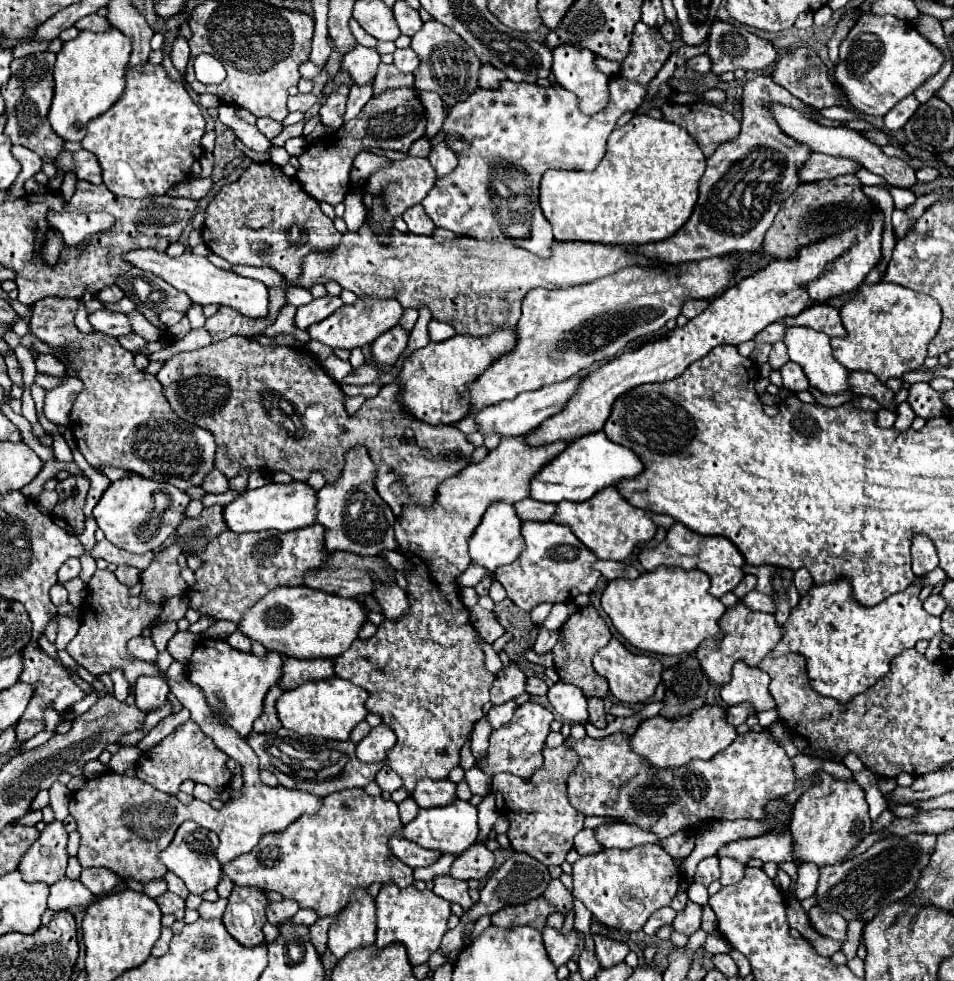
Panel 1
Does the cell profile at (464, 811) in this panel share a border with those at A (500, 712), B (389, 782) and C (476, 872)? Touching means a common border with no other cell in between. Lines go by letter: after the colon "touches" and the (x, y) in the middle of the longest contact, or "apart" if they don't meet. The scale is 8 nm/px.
A: apart
B: apart
C: touches (468, 849)

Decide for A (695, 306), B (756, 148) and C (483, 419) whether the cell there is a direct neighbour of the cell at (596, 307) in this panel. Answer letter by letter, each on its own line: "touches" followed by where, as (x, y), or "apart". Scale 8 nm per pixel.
A: touches (693, 298)
B: touches (700, 259)
C: touches (523, 392)

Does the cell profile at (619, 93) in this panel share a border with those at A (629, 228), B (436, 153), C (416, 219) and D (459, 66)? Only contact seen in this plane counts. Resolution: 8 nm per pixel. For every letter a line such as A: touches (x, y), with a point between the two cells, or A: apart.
A: touches (575, 170)
B: touches (457, 160)
C: touches (428, 215)
D: touches (462, 101)

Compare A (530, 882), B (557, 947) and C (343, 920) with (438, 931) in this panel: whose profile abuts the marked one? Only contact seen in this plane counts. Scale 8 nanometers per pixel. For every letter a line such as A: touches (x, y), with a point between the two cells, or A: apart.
A: touches (442, 937)
B: apart
C: touches (376, 920)

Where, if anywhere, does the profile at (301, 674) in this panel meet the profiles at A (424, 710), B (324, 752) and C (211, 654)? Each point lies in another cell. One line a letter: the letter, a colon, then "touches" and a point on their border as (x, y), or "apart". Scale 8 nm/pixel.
A: touches (333, 667)
B: apart
C: touches (282, 669)

